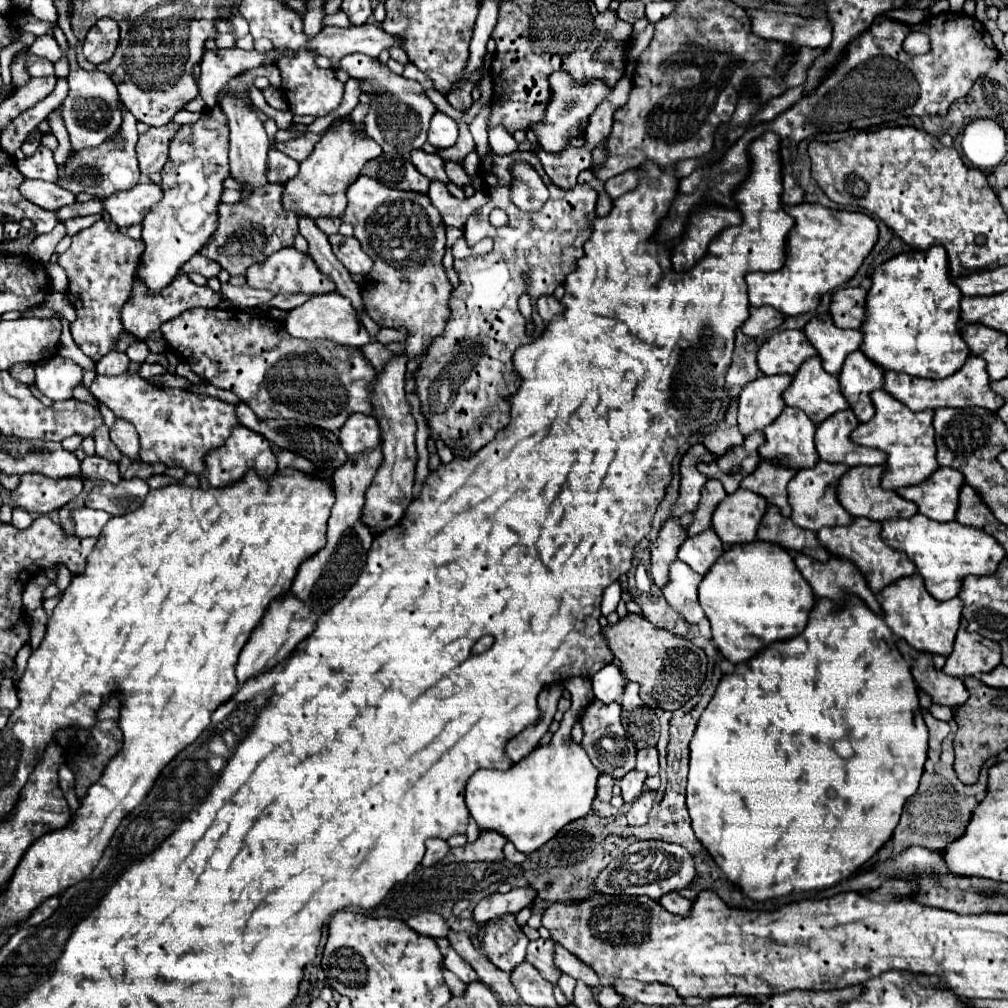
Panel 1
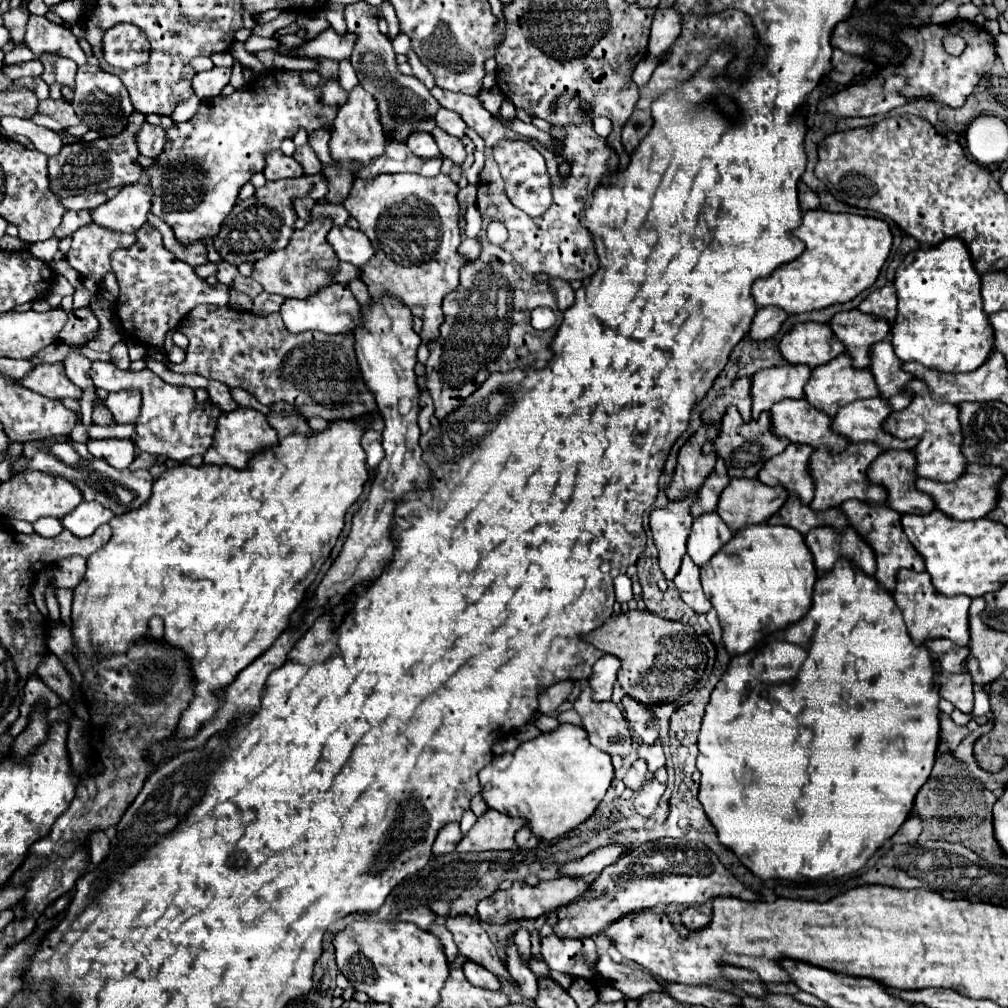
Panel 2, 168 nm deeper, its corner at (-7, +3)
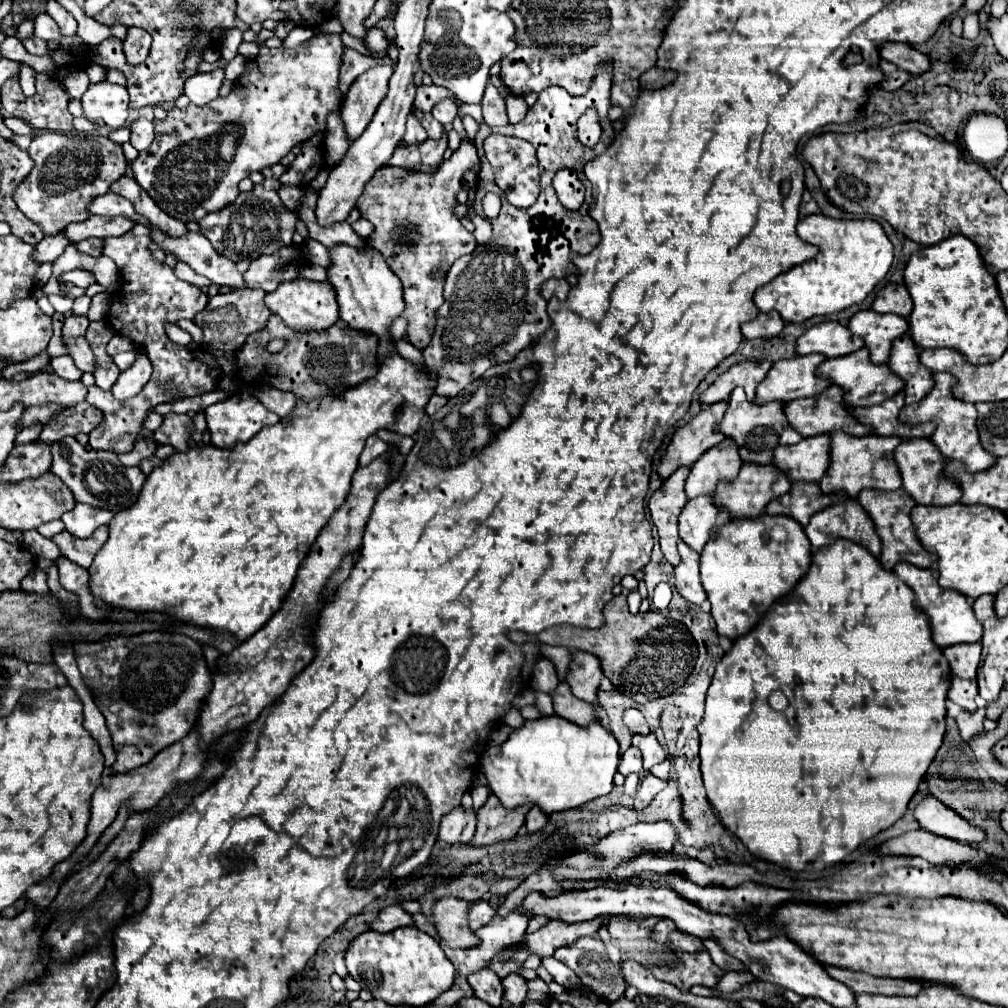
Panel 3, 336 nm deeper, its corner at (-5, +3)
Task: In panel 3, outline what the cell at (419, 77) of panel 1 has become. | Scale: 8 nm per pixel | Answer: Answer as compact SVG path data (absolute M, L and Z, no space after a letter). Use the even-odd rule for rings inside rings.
M375 66L351 84L347 98L341 104L341 116L349 140L357 140L363 134L363 128L371 122L371 116L387 94L391 72L393 66Z

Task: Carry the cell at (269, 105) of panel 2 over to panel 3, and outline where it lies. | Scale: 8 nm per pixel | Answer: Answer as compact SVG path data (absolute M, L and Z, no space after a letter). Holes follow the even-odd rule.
M317 34L317 36L313 36L313 38L307 40L307 42L303 42L303 44L297 46L297 48L285 48L285 46L281 46L281 48L273 48L273 50L271 50L271 48L267 48L267 46L261 46L261 48L259 48L259 56L247 62L245 72L235 80L233 90L231 90L231 94L229 94L227 98L217 98L217 100L213 100L213 102L209 102L209 104L205 104L205 106L195 106L195 104L189 104L187 108L171 106L171 108L169 108L169 116L167 116L165 120L155 120L155 122L153 122L153 124L155 124L155 140L153 140L153 144L151 144L147 150L143 150L143 152L131 162L131 170L133 170L135 180L139 182L139 186L141 186L143 190L149 192L149 196L155 200L155 204L157 204L163 212L167 212L169 216L173 216L173 218L177 218L177 220L183 220L183 222L189 222L189 220L195 220L195 222L197 222L197 220L203 218L207 212L215 212L215 210L225 208L227 204L231 204L231 202L239 196L239 188L237 188L239 182L241 182L243 178L247 178L253 170L263 170L263 168L267 168L267 166L277 164L285 154L289 154L289 150L291 150L295 144L305 142L305 140L311 138L315 132L325 132L325 118L327 118L327 114L339 108L337 78L339 78L339 68L341 68L341 62L343 62L343 50L345 50L345 44L341 42L341 36L339 36L339 34ZM229 126L239 126L241 132L235 132L235 130L231 130ZM227 132L233 132L237 138L235 138L235 140L225 140L225 138L229 138ZM227 146L231 146L231 152L225 150Z

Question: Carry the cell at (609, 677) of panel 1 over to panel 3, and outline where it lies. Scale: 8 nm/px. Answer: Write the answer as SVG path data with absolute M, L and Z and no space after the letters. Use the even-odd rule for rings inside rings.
M573 652L571 654L567 684L571 686L571 692L579 700L595 702L601 678L603 678L601 664L595 656L591 656L589 652Z

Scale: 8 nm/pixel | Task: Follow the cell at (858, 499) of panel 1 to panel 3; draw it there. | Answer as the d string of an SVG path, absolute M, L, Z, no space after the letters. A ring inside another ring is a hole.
M903 440L895 450L895 462L903 478L903 488L913 496L917 504L949 506L959 502L959 486L955 484L955 480L947 480L947 476L943 476L947 460L939 456L939 450L935 450L935 444L931 444L931 440Z

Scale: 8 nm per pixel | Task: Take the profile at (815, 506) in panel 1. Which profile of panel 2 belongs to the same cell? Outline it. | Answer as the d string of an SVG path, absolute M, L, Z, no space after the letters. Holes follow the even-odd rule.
M863 442L863 444L851 444L847 450L843 450L837 456L829 456L829 452L825 452L823 448L815 450L811 460L809 460L809 474L813 478L815 484L815 498L809 504L809 508L813 508L815 512L825 512L829 508L839 506L845 500L861 500L867 504L883 504L887 500L887 492L883 486L873 486L867 482L867 468L869 464L881 454L883 450L871 442Z

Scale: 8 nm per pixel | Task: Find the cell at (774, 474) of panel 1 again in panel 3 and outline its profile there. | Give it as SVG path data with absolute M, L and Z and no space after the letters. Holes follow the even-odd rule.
M831 434L813 436L811 440L803 438L799 444L783 446L775 450L773 464L787 474L789 480L821 480L823 472L827 472Z

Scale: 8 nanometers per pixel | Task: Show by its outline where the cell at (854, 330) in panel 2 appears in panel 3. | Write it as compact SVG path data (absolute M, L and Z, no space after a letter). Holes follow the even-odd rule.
M863 310L851 318L849 330L865 340L865 346L871 352L871 362L885 364L891 354L891 340L897 340L907 332L907 318Z

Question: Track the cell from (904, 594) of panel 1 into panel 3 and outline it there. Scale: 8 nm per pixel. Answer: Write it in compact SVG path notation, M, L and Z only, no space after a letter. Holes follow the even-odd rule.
M899 562L893 570L897 572L897 576L907 586L913 588L921 608L925 610L925 614L931 620L931 628L933 628L935 642L937 642L939 648L947 648L951 644L961 644L961 642L979 642L981 640L983 626L975 618L967 596L959 596L959 592L947 592L947 590L939 588L939 584L937 584L939 572L937 570L933 570L933 568L927 568L927 570L925 568L917 568L917 566L907 564L907 562Z

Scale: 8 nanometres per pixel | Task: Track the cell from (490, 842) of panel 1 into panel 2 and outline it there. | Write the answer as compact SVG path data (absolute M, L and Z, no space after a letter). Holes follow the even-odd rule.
M487 810L475 826L457 844L459 852L487 852L487 850L517 850L515 832L523 828L523 820L509 818L497 810Z

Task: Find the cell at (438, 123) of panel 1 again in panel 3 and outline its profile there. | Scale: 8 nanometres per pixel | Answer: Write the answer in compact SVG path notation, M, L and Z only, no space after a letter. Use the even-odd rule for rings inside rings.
M447 98L447 100L441 100L439 104L435 104L433 116L435 116L435 120L439 120L443 126L447 126L447 124L451 124L451 122L455 120L457 110L459 110L457 102L455 102L453 98Z

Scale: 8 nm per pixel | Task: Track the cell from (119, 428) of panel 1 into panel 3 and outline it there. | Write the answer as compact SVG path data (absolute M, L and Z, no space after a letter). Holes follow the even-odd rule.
M137 354L135 362L127 370L123 370L119 374L119 378L113 384L111 392L121 402L127 400L127 398L133 398L147 384L149 376L151 376L151 362L149 362L149 358L145 354Z

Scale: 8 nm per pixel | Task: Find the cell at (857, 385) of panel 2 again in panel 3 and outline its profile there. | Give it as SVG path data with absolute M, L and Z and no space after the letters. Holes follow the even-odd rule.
M861 348L853 354L841 356L841 358L825 360L819 366L819 376L829 378L833 384L841 386L845 390L845 402L851 404L851 408L879 404L879 402L895 396L899 390L903 390L903 380L899 380L899 376L891 376L891 368L887 368L887 364L871 364L867 348Z

